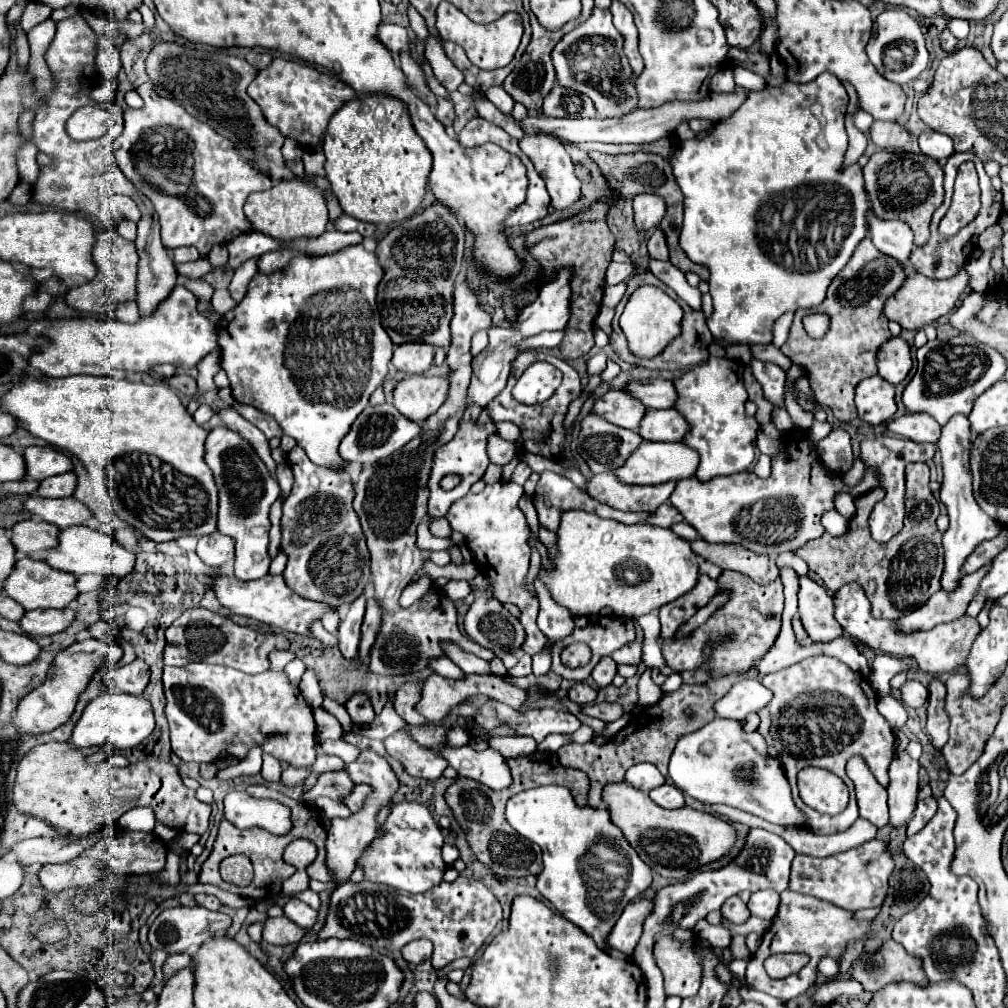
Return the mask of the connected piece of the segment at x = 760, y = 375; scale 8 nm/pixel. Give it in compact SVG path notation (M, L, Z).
M752 359L748 363L752 369L752 375L756 381L762 385L764 399L768 399L774 407L784 405L784 381L786 381L786 371L774 363L764 363L758 359Z

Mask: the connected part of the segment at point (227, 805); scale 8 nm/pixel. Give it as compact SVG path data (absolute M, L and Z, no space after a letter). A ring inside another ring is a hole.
M232 791L224 797L224 819L238 829L260 825L276 835L284 835L292 827L286 806L272 799L254 799L244 791Z

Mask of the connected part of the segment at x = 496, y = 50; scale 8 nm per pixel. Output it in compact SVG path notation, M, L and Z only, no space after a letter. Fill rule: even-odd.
M440 3L436 9L436 29L444 41L454 41L460 47L464 47L468 59L484 71L506 67L514 59L514 53L522 39L522 19L518 13L506 13L498 21L482 25L470 21L464 13L460 13L460 9L448 3Z

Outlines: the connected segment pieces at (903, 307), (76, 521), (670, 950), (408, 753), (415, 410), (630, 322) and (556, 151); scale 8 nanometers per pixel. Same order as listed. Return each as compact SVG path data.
M960 269L960 273L956 273L956 277L950 277L950 279L930 279L930 277L920 277L920 273L912 271L908 275L908 279L904 281L904 285L892 295L888 297L886 301L886 307L884 307L884 315L890 319L890 321L896 321L902 325L902 329L908 329L908 331L918 331L922 329L924 325L936 321L938 317L942 315L948 315L958 297L962 295L962 291L970 285L970 277L964 269Z
M32 495L32 497L28 497L24 507L32 515L36 515L52 525L58 525L60 529L66 529L72 525L82 525L92 517L92 511L74 497L44 499L44 497Z
M672 935L660 937L654 945L654 959L664 975L666 995L684 999L698 993L702 981L700 961L684 941L676 941Z
M394 733L392 737L386 737L384 747L388 755L400 759L406 771L414 777L438 779L448 767L448 761L444 761L440 753L436 753L434 749L424 749L424 745L416 745L416 741L408 737L408 733Z
M414 375L396 383L392 405L410 421L422 423L446 401L448 381L444 377Z
M658 287L636 289L620 317L620 327L628 337L630 349L640 357L654 357L681 331L683 310L674 299Z
M524 133L524 137L518 143L520 143L520 149L534 163L536 171L544 177L546 189L552 197L552 207L560 209L560 211L572 207L582 197L582 183L574 175L574 163L570 159L570 155L566 153L564 145L560 141L556 141L556 137L544 137L544 133Z

